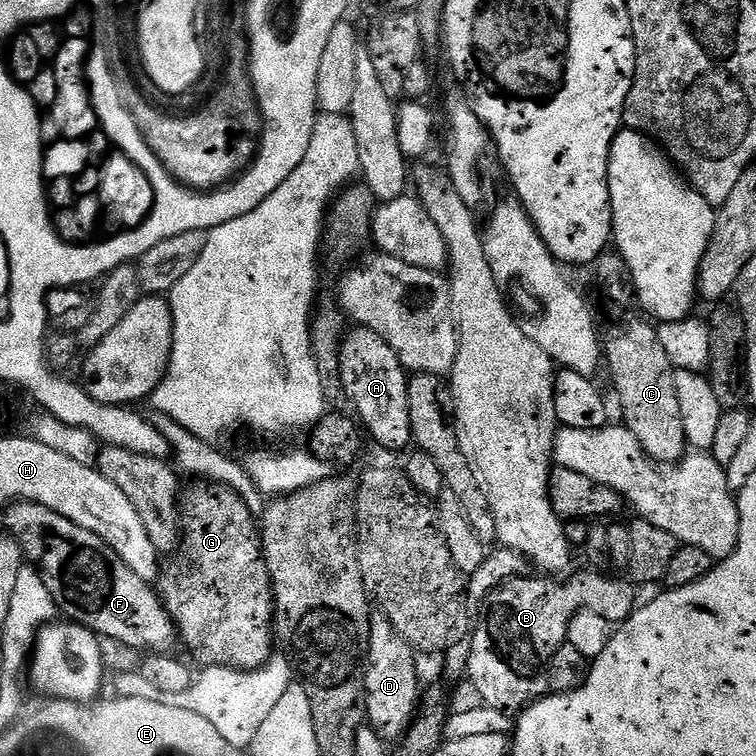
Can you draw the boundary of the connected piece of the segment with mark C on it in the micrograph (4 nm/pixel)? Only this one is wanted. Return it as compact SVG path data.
M632 320L622 325L617 336L609 340L607 337L602 352L606 357L606 368L616 375L616 396L624 411L623 427L638 438L648 457L667 466L683 460L686 455L684 423L672 363L666 358L666 350L662 350L662 342L658 342L656 328L644 320Z

